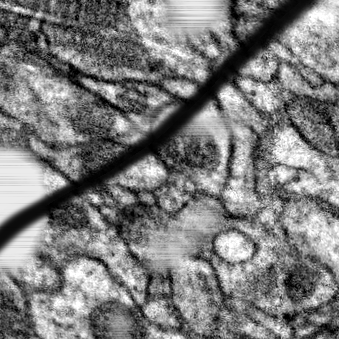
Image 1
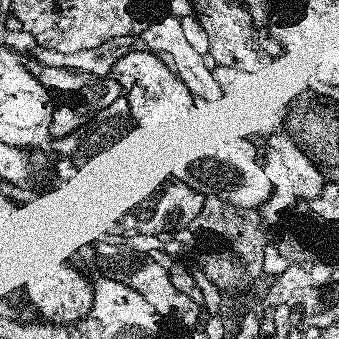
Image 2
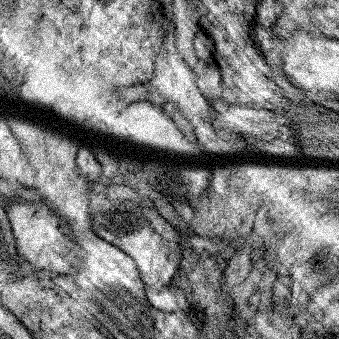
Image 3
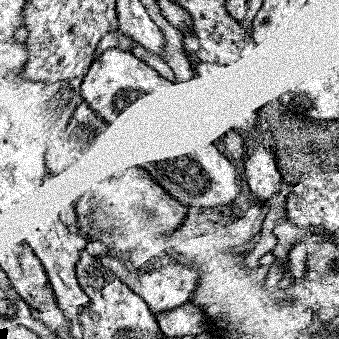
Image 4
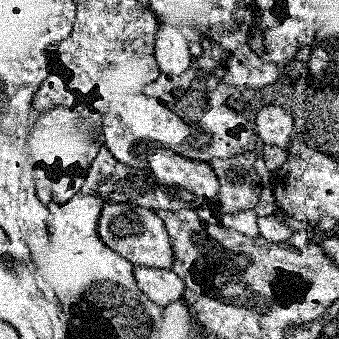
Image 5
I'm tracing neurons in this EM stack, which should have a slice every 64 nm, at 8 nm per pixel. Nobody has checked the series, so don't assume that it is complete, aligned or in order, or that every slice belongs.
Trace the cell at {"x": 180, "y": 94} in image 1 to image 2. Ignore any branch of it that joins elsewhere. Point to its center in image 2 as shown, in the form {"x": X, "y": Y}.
{"x": 166, "y": 33}

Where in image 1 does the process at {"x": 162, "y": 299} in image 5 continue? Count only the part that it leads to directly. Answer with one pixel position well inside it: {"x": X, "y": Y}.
{"x": 163, "y": 314}

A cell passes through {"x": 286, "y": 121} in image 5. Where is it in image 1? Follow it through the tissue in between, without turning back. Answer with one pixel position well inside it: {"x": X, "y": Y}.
{"x": 290, "y": 149}

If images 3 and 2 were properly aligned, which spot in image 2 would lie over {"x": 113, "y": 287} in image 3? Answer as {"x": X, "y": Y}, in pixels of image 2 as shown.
{"x": 123, "y": 322}

